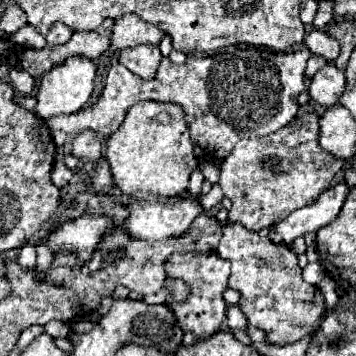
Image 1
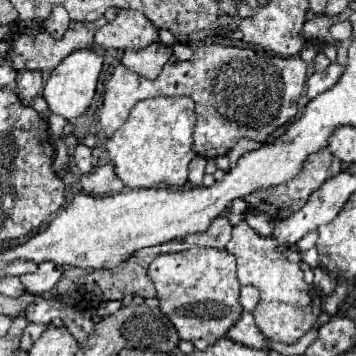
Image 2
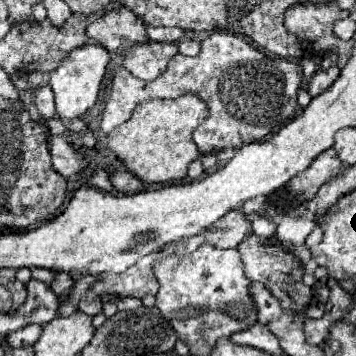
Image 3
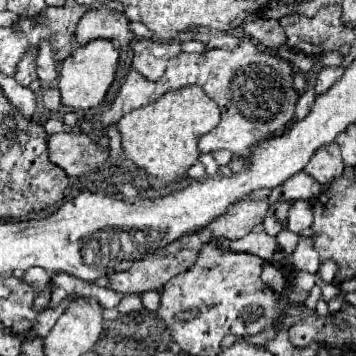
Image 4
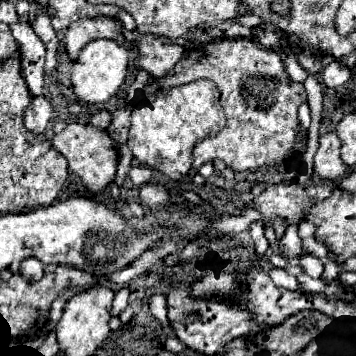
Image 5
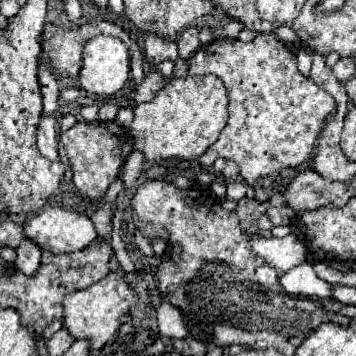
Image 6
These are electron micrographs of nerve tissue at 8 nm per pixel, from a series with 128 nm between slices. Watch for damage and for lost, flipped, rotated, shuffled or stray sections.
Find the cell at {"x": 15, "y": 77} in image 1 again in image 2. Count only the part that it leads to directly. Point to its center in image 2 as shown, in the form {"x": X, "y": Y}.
{"x": 30, "y": 83}

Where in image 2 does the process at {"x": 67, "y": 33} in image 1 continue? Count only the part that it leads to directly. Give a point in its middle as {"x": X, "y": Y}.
{"x": 57, "y": 25}

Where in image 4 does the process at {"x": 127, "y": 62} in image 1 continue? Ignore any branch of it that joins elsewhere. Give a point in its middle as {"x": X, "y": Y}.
{"x": 150, "y": 57}

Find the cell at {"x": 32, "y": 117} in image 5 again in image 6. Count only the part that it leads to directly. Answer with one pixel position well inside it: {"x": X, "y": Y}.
{"x": 47, "y": 132}

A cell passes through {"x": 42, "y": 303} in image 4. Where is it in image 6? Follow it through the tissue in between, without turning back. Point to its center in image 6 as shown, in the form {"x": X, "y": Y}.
{"x": 29, "y": 257}

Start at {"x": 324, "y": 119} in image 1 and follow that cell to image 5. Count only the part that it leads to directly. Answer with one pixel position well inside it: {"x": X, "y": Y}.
{"x": 354, "y": 132}

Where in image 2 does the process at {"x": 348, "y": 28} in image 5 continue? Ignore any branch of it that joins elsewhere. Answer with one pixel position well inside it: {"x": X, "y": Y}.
{"x": 337, "y": 3}

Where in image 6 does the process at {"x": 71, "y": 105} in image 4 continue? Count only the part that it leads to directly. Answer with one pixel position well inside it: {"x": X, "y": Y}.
{"x": 106, "y": 60}

